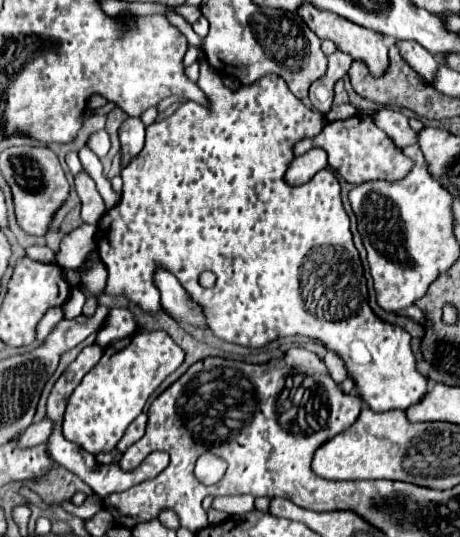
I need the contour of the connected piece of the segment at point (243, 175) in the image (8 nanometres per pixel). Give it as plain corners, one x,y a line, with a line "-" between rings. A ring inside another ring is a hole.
201,61
201,77
199,77
197,83
205,91
205,95
211,99
211,105
201,107
193,101
187,101
171,117
167,117
163,121
155,121
153,125
147,127
143,153
133,157
131,163
121,173
121,177
123,177
121,201
113,209
109,209
99,221
97,249
99,249
101,261
105,263
105,267
109,271
105,291
109,295
127,295
131,301
139,303
145,311
157,311
161,307
161,303
159,303
157,287
153,285
153,265
157,265
157,261
161,261
161,265
165,265
165,269
169,269
181,281
181,285
187,289
187,293
193,297
193,301
197,301
201,307
205,307
208,326
220,339
245,345
245,347
261,347
267,341
271,341
275,337
285,337
285,335
301,333
301,335
315,337
327,349
337,351
345,359
345,363
349,367
349,375
355,379
359,395
361,395
361,399
365,401
367,407
371,407
373,411
391,411
391,409
409,409
411,405
417,405
427,393
427,377
423,377
417,371
417,359
411,351
411,335
397,325
383,323
371,311
371,307
367,303
367,285
365,285
365,277
363,277
363,267
361,267
359,253
357,253
353,239
351,239
349,215
343,209
341,185
339,185
335,171
331,167
325,167
323,171
317,172
317,175
309,183
299,185
299,187
291,187
285,181
285,171
287,171
289,163
293,161
295,143
305,139
305,137
319,135
321,129
327,123
325,115
321,115
315,109
305,107
305,103
301,99
297,99
287,89
285,81
281,81
281,77
277,77
273,73
261,77
261,81
257,81
257,85
249,85
249,87
243,85
239,91
231,91
221,83
221,75
207,61
-
203,271
213,271
217,275
217,283
215,283
213,289
203,289
199,285
197,277

